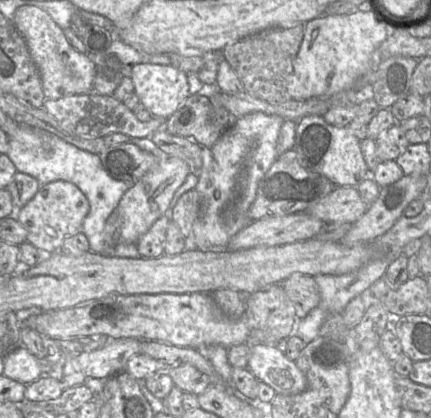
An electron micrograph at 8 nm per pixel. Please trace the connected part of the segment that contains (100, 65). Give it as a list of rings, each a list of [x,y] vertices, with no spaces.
[[[119,38],[114,39],[105,51],[87,53],[96,66],[92,93],[88,94],[113,95],[122,79],[131,77],[134,65],[148,63],[148,54],[139,52]]]

